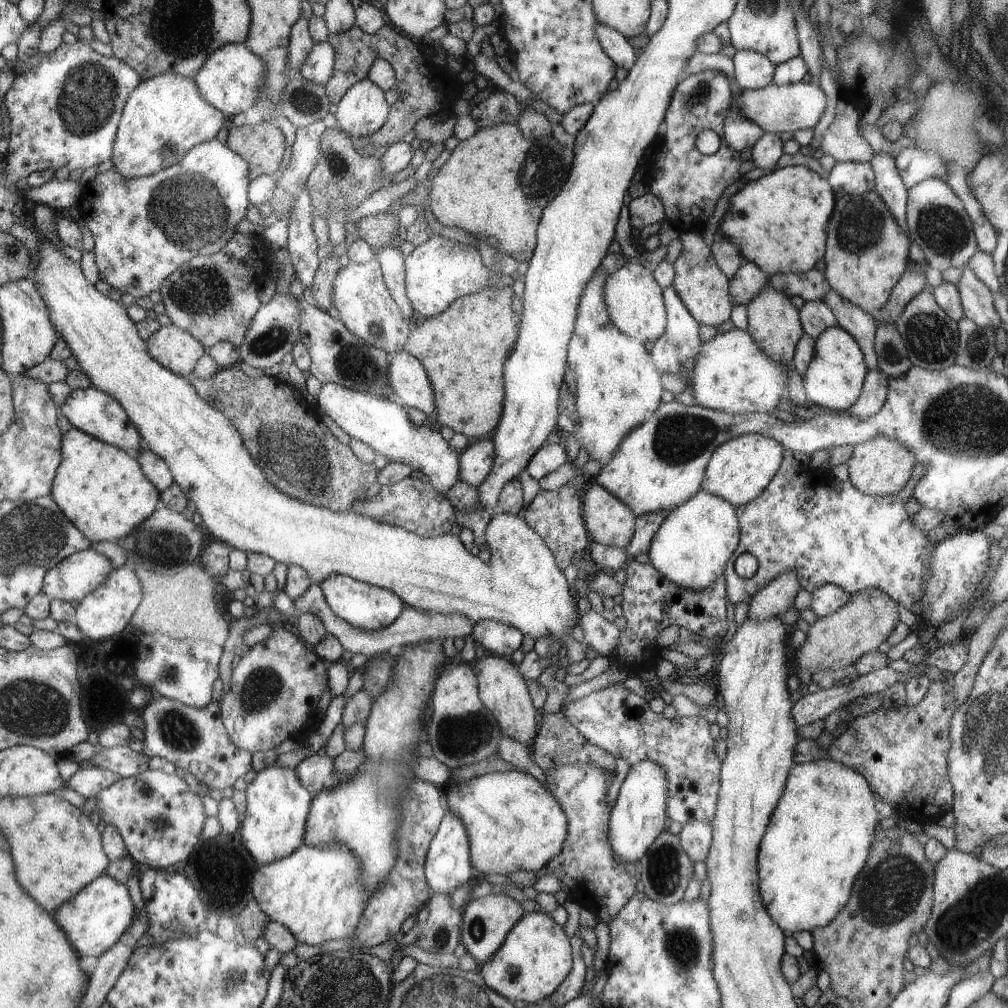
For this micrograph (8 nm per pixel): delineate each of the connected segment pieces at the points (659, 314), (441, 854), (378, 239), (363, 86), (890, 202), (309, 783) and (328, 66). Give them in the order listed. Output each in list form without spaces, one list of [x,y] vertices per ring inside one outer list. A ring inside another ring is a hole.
[[[626,263],[608,275],[604,284],[604,300],[609,312],[609,322],[630,337],[655,341],[666,331],[666,310],[663,310],[664,300],[661,300],[661,289],[641,264]]]
[[[447,811],[439,824],[438,834],[431,839],[426,852],[425,877],[431,893],[451,894],[451,890],[455,890],[459,884],[471,878],[471,867],[470,839],[466,827],[459,817]]]
[[[386,211],[361,217],[355,225],[357,237],[363,239],[374,251],[383,245],[391,246],[390,242],[400,227],[397,216],[391,216]]]
[[[369,79],[353,83],[336,102],[336,126],[351,139],[362,139],[377,132],[387,118],[383,91]]]
[[[875,153],[869,164],[874,172],[873,190],[882,197],[898,225],[906,228],[906,186],[896,167],[895,153]]]
[[[309,755],[295,767],[299,782],[312,794],[324,786],[324,778],[333,770],[334,759],[330,756]]]
[[[325,40],[314,43],[297,75],[325,86],[334,68],[334,48]]]

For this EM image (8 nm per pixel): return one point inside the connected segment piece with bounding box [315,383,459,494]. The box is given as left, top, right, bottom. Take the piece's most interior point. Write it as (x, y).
(381, 423)

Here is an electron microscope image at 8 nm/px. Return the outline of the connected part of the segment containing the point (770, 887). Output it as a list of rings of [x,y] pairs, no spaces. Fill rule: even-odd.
[[[823,758],[804,763],[797,763],[790,771],[785,788],[782,792],[782,798],[778,800],[773,814],[770,816],[770,822],[767,823],[766,830],[762,836],[761,844],[758,847],[757,867],[758,867],[758,891],[762,903],[769,916],[779,925],[779,928],[785,934],[795,931],[810,930],[812,928],[825,926],[846,906],[847,899],[850,898],[851,886],[855,876],[866,866],[866,859],[869,858],[869,850],[873,842],[873,830],[877,824],[877,810],[875,810],[875,800],[871,796],[870,786],[865,782],[866,777],[852,768],[845,766],[831,758]]]

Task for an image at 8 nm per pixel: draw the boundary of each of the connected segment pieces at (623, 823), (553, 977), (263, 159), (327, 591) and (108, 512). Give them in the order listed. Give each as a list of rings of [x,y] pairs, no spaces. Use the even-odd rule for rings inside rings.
[[[640,761],[629,767],[610,810],[608,840],[618,861],[635,863],[665,826],[665,772],[653,761]]]
[[[530,912],[514,924],[513,930],[493,956],[478,964],[477,972],[491,990],[507,1000],[537,1003],[559,986],[570,974],[572,966],[573,952],[562,926],[553,922],[545,913]]]
[[[261,121],[256,125],[243,124],[237,128],[228,128],[228,135],[226,138],[227,148],[232,149],[238,153],[247,164],[250,164],[251,179],[257,178],[259,175],[275,175],[275,170],[279,168],[281,162],[281,154],[283,154],[283,134],[282,129],[267,121]]]
[[[331,575],[318,585],[330,611],[347,624],[364,631],[376,631],[388,627],[404,609],[401,599],[395,596],[394,592],[352,579],[350,576]]]
[[[72,427],[64,434],[62,455],[52,495],[91,542],[125,538],[161,505],[159,489],[147,478],[135,454]]]

